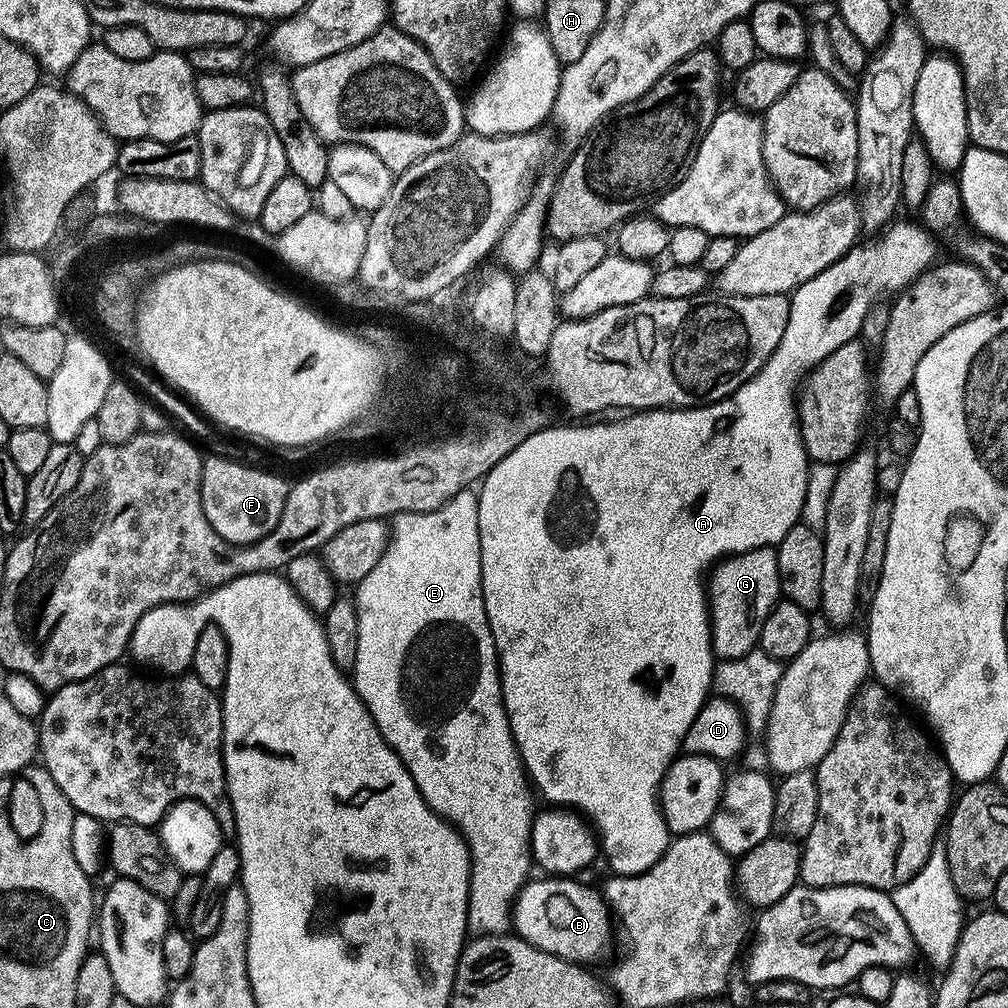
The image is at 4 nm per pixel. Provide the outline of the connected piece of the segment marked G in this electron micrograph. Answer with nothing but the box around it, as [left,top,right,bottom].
[706,548,782,661]

